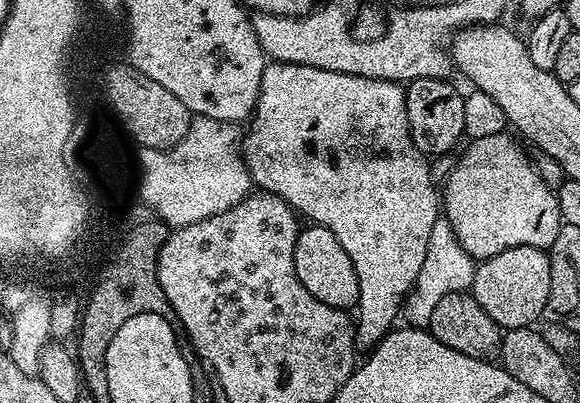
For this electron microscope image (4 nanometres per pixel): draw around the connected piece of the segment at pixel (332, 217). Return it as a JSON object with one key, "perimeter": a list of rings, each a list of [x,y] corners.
{"perimeter":[[[274,61],[266,64],[261,80],[261,94],[257,100],[257,108],[248,122],[247,132],[243,137],[243,156],[245,166],[249,168],[249,180],[258,190],[273,193],[279,199],[289,204],[294,213],[308,219],[314,225],[327,227],[339,239],[343,251],[351,255],[351,263],[355,267],[355,275],[359,275],[359,299],[355,309],[355,345],[358,350],[371,351],[391,332],[395,322],[402,312],[405,296],[409,288],[415,283],[416,275],[423,264],[427,254],[427,239],[431,236],[431,229],[439,219],[439,189],[433,186],[433,177],[429,174],[429,165],[426,154],[415,147],[411,139],[411,131],[407,121],[407,103],[405,102],[405,85],[396,81],[371,79],[359,75],[347,75],[339,71],[323,71],[319,67],[307,67],[299,63]]]}

